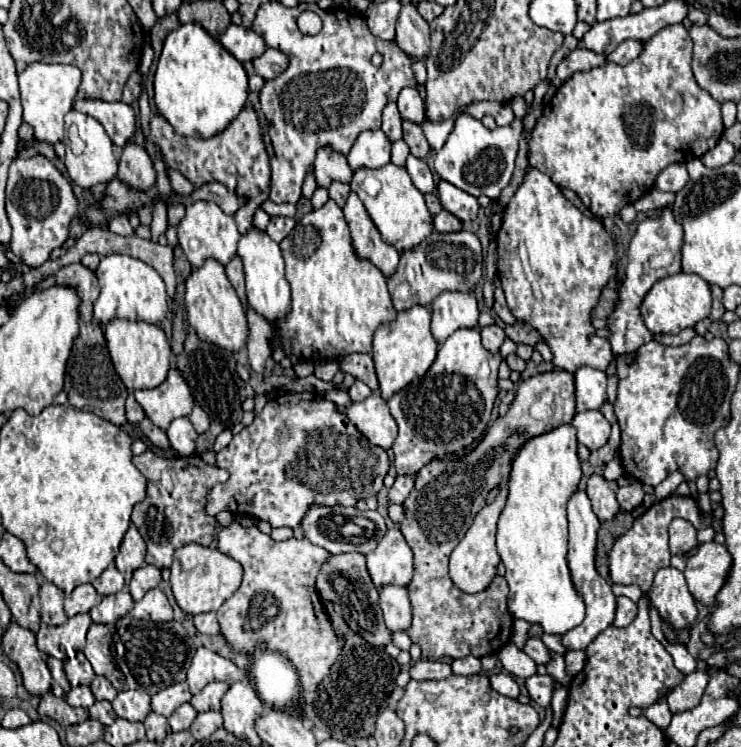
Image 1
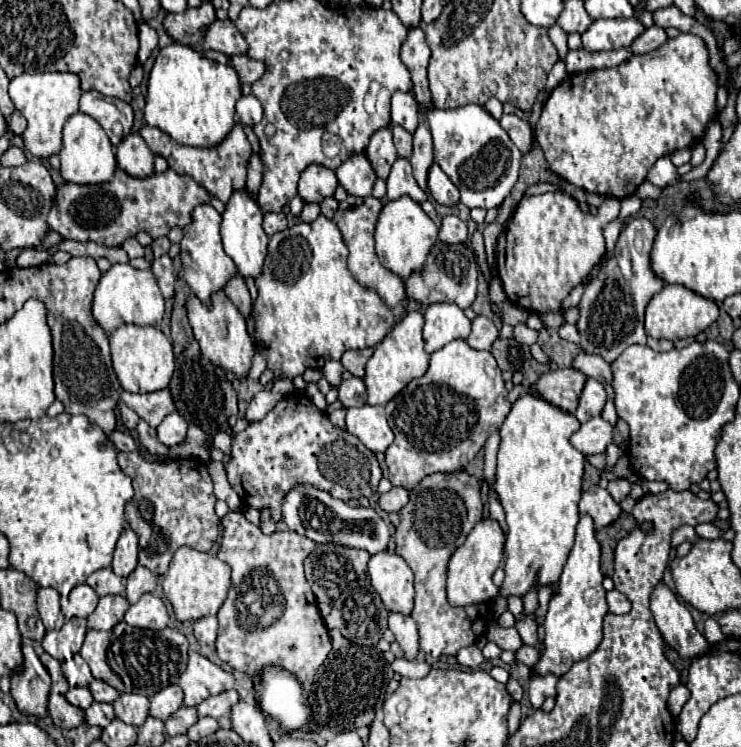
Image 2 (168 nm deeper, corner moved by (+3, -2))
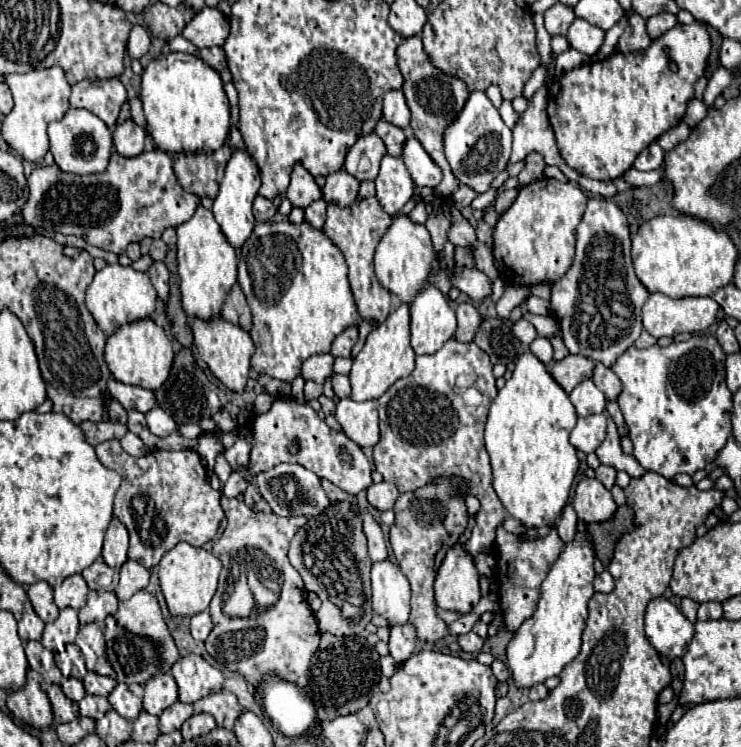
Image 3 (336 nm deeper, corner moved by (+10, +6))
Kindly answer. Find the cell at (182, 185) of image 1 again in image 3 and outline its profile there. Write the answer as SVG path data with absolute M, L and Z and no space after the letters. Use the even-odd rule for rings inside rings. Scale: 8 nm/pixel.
M136 97L136 99L128 101L128 105L130 105L132 121L134 121L134 123L138 123L140 127L146 127L146 119L144 119L144 113L142 113L142 103L140 103L140 99Z

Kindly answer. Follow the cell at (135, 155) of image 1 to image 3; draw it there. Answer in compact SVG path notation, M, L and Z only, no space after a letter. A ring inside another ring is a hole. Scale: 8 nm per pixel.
M128 119L114 131L114 147L124 157L136 157L138 153L144 151L144 137L146 131L132 119Z

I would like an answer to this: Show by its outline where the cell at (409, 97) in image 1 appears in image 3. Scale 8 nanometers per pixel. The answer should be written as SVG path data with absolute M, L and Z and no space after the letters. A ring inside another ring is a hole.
M390 91L384 97L384 115L382 115L388 123L396 125L396 127L408 127L410 123L410 109L406 105L404 93L402 91Z

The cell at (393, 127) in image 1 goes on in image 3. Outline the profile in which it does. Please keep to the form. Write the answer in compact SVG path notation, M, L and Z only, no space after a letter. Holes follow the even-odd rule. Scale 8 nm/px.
M374 133L366 135L366 137L360 137L346 153L346 161L344 161L344 171L350 173L352 177L356 177L358 181L364 181L364 179L376 179L378 175L378 165L380 165L380 159L386 155L386 147L382 145L382 141L378 141L378 137L374 137ZM366 155L370 159L370 169L366 173L360 173L358 171L358 161L360 157Z

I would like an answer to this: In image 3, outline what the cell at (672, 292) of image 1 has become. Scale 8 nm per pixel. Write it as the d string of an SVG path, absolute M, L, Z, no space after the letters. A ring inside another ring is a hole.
M652 293L642 307L644 329L656 339L678 333L696 333L708 329L716 321L720 305L712 297L670 299L662 293Z

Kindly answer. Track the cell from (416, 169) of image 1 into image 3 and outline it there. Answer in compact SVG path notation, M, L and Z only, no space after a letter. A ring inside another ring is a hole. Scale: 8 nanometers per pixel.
M384 155L376 177L376 197L392 217L408 203L414 193L414 181L400 157Z

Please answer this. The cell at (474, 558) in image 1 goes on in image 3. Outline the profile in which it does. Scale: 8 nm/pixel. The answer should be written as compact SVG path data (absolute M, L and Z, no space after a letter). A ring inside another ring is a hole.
M454 545L446 553L434 581L438 607L462 615L470 613L480 601L478 579L480 575L472 563L472 555L462 545Z

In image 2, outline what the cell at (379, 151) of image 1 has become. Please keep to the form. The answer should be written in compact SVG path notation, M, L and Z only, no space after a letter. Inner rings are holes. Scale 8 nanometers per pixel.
M355 151L351 153L339 167L337 167L337 179L345 187L347 193L355 197L367 197L371 195L373 183L377 179L375 169L365 155L365 151Z

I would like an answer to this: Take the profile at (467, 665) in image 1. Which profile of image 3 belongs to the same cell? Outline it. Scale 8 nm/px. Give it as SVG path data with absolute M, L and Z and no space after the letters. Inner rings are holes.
M470 631L470 633L466 633L466 635L460 635L460 637L458 637L458 643L460 643L460 647L462 647L464 651L476 653L476 651L482 649L484 639L482 639L480 635L476 635L474 631Z

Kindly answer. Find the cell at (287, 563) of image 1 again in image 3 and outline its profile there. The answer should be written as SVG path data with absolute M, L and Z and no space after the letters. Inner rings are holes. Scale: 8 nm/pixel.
M222 497L222 509L228 519L228 527L214 543L212 553L222 561L222 573L218 589L210 601L210 615L214 629L206 639L206 651L226 669L242 675L248 685L258 687L264 675L278 675L284 681L296 683L308 667L314 651L320 643L320 631L312 609L306 603L306 589L300 573L288 561L288 545L294 533L306 525L306 515L280 517L276 513L252 511L246 503L236 498ZM254 569L258 579L278 591L278 601L262 613L250 613L248 617L230 617L222 611L224 593L230 581L236 581L236 571Z

